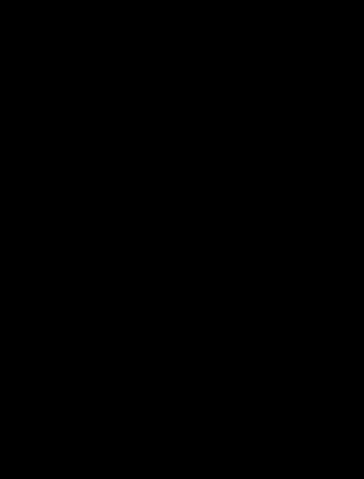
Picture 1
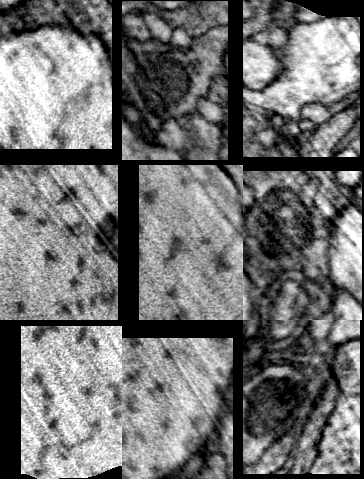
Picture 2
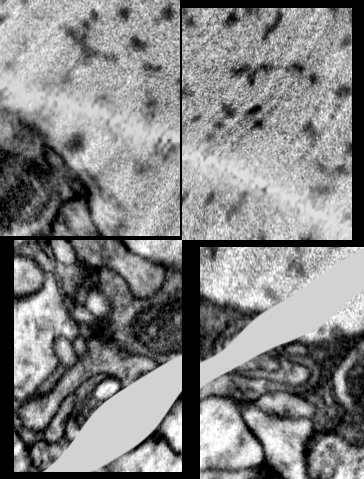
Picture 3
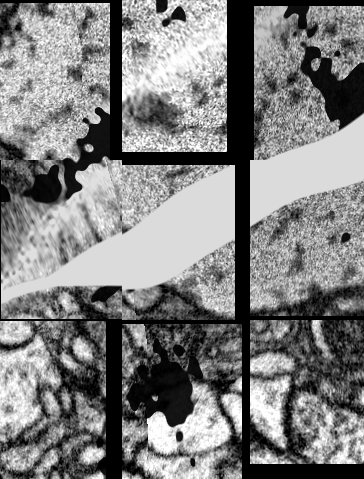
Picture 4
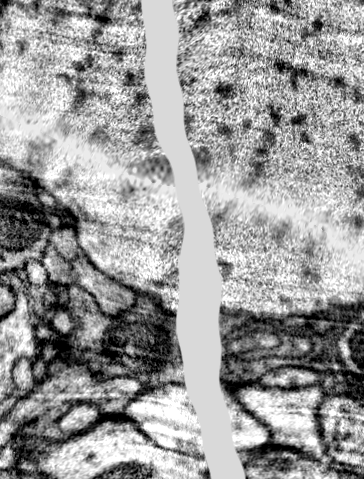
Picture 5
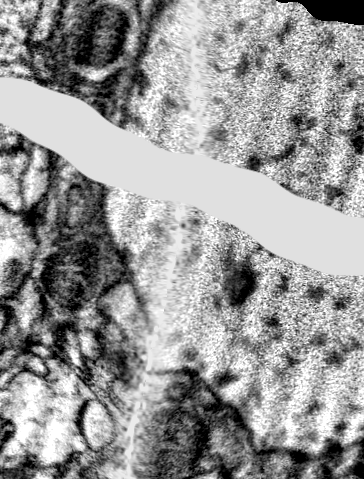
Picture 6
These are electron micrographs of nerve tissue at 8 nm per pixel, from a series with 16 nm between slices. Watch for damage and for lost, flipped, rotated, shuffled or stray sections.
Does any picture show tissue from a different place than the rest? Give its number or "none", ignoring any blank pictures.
none

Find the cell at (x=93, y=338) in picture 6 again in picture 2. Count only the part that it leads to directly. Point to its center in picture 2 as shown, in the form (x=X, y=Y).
(x=268, y=138)

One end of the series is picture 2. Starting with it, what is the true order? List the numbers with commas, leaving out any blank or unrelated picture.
2, 5, 3, 4, 6

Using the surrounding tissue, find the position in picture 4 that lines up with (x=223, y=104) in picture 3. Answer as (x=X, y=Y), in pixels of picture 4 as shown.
(x=264, y=74)

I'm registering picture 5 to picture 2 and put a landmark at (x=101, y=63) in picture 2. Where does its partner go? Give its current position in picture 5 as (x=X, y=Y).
(x=11, y=158)

